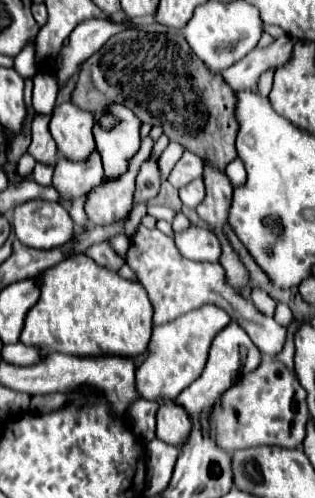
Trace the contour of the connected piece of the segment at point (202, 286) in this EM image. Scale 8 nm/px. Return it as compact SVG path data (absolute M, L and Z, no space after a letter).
M143 225L139 227L139 231L131 237L127 265L131 267L131 271L135 271L137 283L141 283L149 293L149 299L153 303L153 325L169 323L193 309L215 303L231 315L231 321L247 331L247 335L263 355L273 357L283 349L287 331L279 323L275 323L273 317L259 313L251 299L245 299L233 285L229 285L225 279L225 269L219 263L199 263L185 259L177 251L173 239L163 235L159 229L147 229Z

